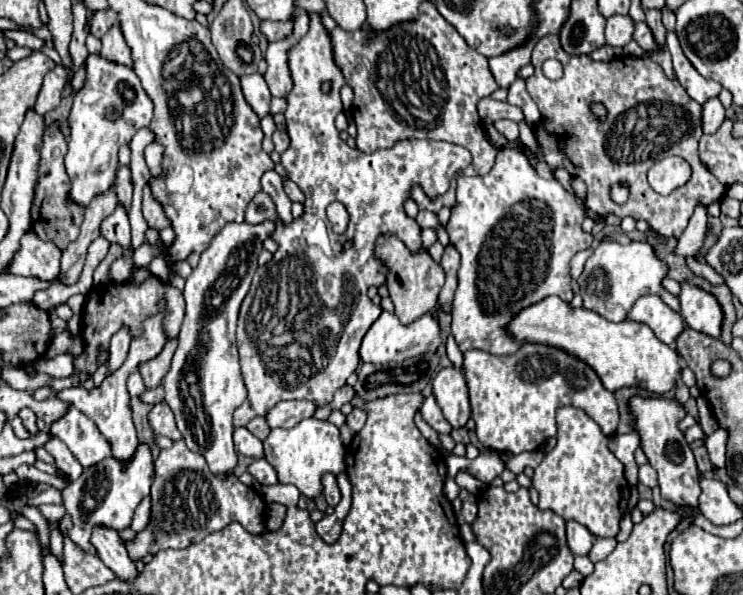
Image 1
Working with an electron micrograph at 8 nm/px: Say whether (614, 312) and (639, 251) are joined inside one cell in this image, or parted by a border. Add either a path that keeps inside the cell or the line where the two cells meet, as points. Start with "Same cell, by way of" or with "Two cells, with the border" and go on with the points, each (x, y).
Same cell, by way of (613, 312)

